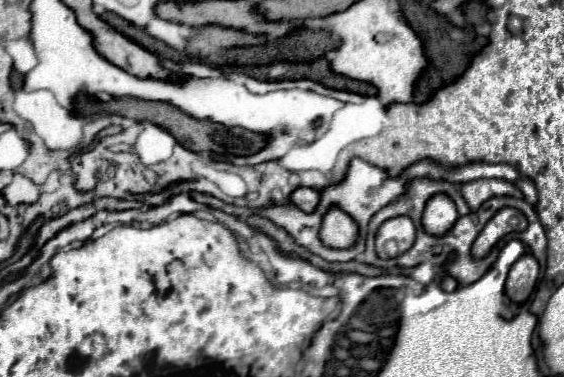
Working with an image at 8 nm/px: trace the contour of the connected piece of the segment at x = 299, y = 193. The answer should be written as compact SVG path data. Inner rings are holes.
M297 188L291 194L291 202L303 212L315 212L315 208L319 206L319 200L321 200L321 192L315 188Z

